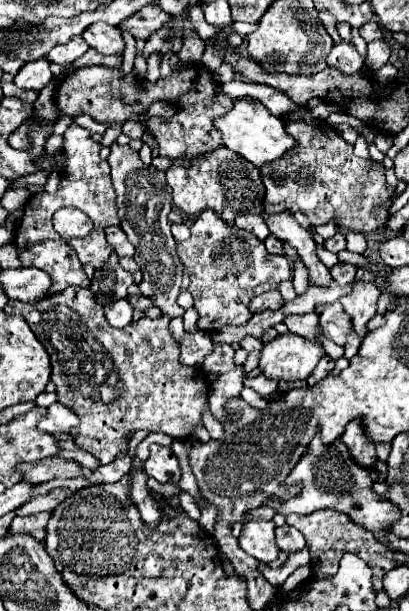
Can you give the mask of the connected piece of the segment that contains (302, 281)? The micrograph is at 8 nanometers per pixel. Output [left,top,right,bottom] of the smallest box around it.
[292,258,310,296]

